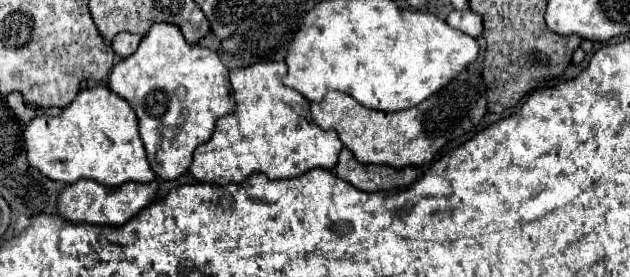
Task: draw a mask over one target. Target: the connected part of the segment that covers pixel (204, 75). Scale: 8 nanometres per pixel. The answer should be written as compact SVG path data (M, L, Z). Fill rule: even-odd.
M153 24L137 52L113 66L109 88L137 112L147 160L161 180L177 180L185 174L195 148L213 136L215 122L235 112L225 64L213 50L189 44L173 24Z

